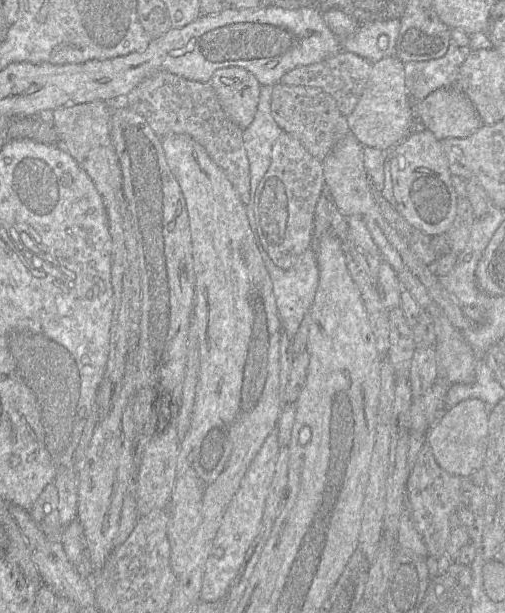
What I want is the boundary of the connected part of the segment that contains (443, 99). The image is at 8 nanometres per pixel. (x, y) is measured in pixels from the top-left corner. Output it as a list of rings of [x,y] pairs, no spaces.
[[[453,86],[431,92],[414,108],[417,121],[439,140],[468,137],[482,125],[472,102]]]

